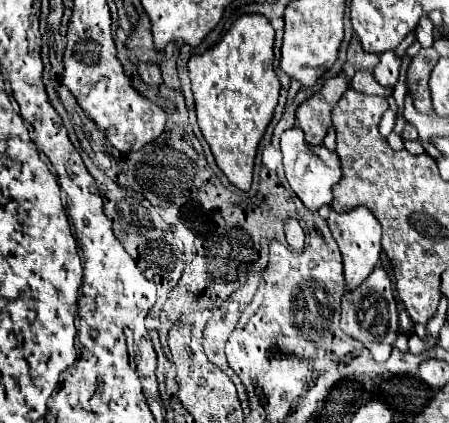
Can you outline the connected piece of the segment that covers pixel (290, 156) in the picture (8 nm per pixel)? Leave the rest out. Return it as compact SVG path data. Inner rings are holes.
M299 127L287 129L281 135L281 151L283 151L283 167L291 189L303 201L303 205L311 211L317 211L323 205L329 205L333 199L331 187L341 179L341 163L337 153L329 151L325 145L307 145L303 131Z

